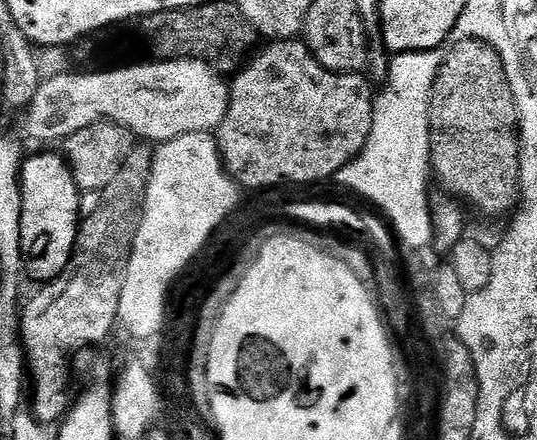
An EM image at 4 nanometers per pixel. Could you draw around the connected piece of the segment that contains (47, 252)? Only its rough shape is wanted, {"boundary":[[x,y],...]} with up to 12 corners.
{"boundary":[[69,162],[21,163],[23,270],[65,271],[83,221]]}

